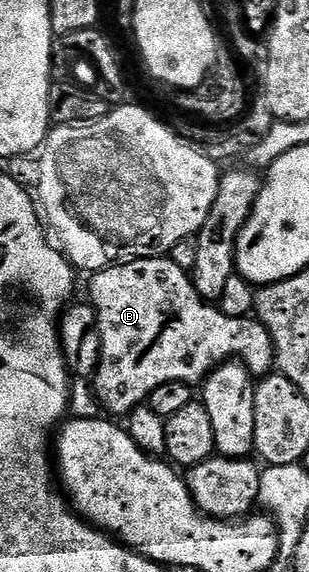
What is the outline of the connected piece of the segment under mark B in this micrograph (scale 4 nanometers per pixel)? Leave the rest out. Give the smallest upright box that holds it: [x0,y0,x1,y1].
[88,256,275,416]

